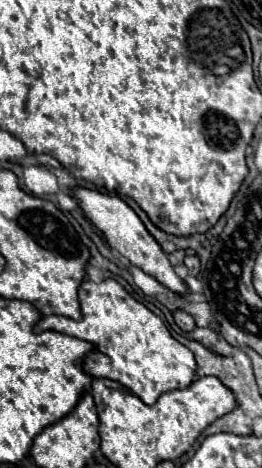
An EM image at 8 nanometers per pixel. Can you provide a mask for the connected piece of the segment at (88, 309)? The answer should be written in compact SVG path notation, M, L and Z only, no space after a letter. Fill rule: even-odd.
M109 278L99 284L87 280L79 288L79 302L83 318L71 320L65 316L45 316L35 330L55 330L73 338L95 342L97 350L85 358L85 372L93 378L109 378L123 384L137 394L145 404L155 404L157 398L169 390L187 388L195 378L195 356L179 344L163 320L147 306L137 302L117 280Z

